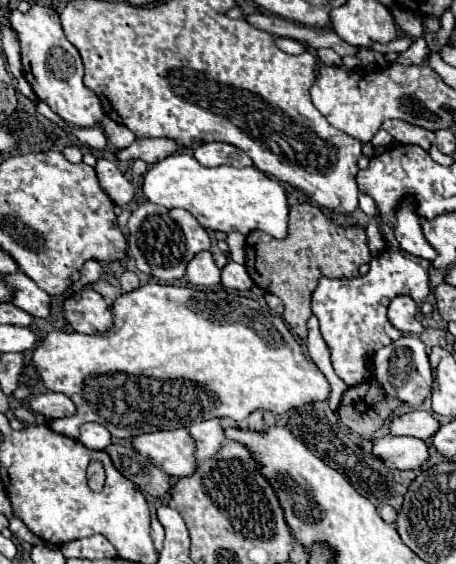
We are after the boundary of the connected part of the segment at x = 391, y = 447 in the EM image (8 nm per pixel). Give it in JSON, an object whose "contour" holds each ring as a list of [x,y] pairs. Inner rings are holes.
{"contour":[[[410,436],[376,438],[372,442],[372,454],[394,470],[416,470],[428,460],[426,444]]]}

